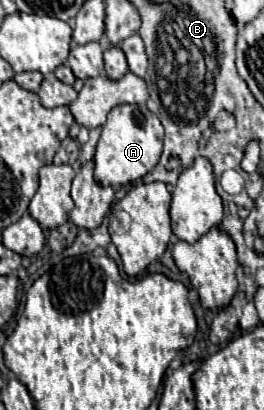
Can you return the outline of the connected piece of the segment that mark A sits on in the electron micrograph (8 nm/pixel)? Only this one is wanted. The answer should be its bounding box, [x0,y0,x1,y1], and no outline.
[94,105,164,187]

